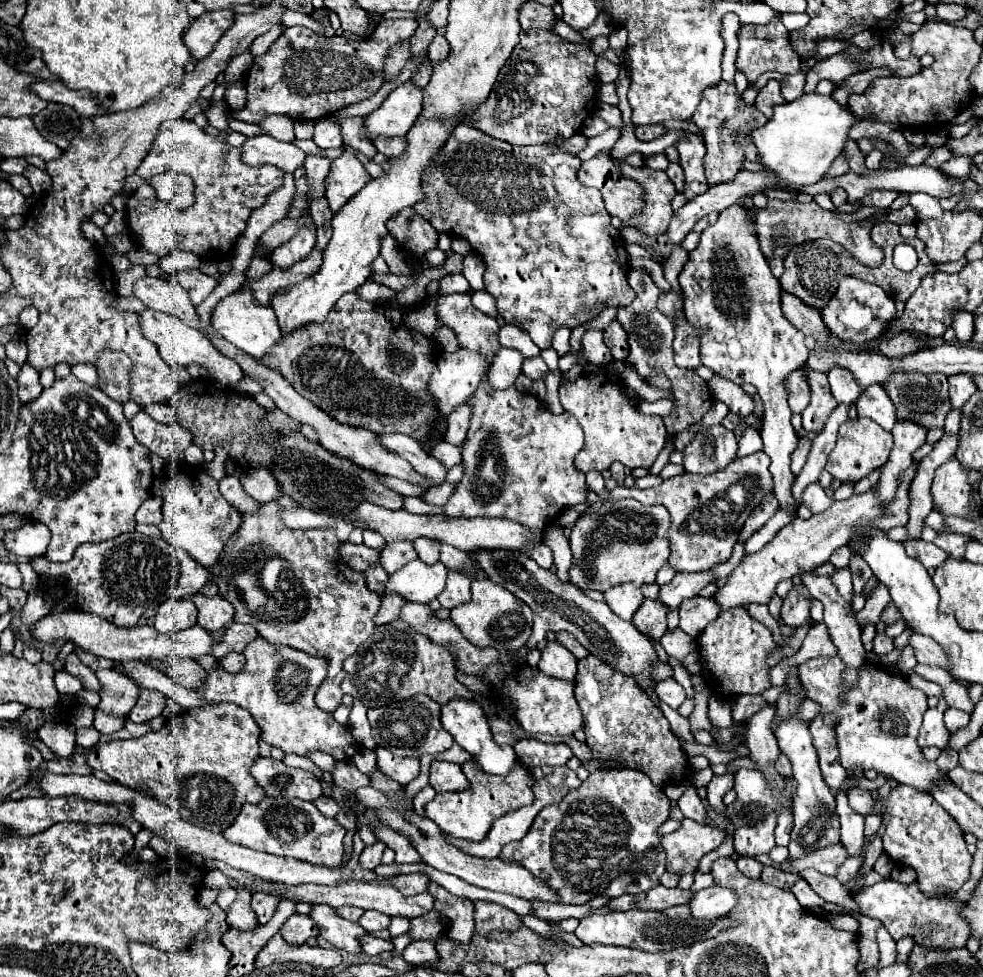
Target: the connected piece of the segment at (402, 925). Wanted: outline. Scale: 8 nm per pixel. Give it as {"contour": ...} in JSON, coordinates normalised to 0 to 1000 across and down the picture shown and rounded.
{"contour":[[[398,941],[398,947],[396,947],[396,955],[398,955],[398,959],[406,959],[406,957],[412,957],[416,953],[416,941]]]}

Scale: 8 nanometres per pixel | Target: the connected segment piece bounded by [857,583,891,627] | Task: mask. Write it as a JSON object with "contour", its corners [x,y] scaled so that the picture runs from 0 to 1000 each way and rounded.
{"contour":[[[892,597],[892,599],[888,601],[888,605],[886,605],[886,611],[882,611],[882,619],[872,627],[874,640],[878,642],[882,636],[892,638],[894,632],[896,632],[896,627],[898,627],[898,623],[902,621],[904,615],[906,615],[904,603],[902,603],[898,597]]]}

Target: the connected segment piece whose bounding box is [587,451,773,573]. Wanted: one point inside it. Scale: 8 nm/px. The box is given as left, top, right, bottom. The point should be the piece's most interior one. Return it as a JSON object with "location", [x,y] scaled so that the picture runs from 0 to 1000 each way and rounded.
{"location":[718,535]}

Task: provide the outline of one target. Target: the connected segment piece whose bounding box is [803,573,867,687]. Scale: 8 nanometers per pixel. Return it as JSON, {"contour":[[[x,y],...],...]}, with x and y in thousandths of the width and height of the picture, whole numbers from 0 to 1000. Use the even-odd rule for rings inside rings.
{"contour":[[[819,586],[817,597],[819,597],[819,601],[823,603],[823,607],[827,607],[827,611],[833,613],[833,615],[839,619],[839,634],[837,634],[837,636],[839,636],[839,640],[841,640],[841,644],[843,644],[845,656],[847,656],[849,662],[854,664],[854,672],[862,679],[862,681],[860,681],[860,683],[862,683],[862,687],[860,687],[860,703],[866,703],[866,701],[870,701],[872,685],[878,681],[880,670],[882,670],[880,664],[878,664],[878,658],[876,658],[876,642],[872,640],[872,636],[870,636],[870,632],[868,632],[864,619],[862,619],[860,613],[851,607],[851,603],[847,601],[847,597],[845,597],[843,591],[831,591],[831,589],[827,589],[827,586]]]}

